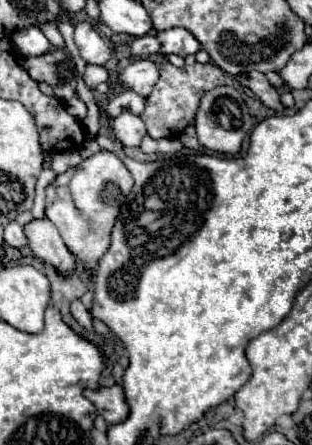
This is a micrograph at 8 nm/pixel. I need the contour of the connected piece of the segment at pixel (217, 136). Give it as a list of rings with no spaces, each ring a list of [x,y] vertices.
[[[211,90],[201,98],[201,104],[195,112],[195,128],[197,128],[197,138],[199,144],[213,150],[213,152],[221,152],[221,154],[237,154],[241,150],[241,142],[245,132],[239,128],[233,130],[225,130],[215,114],[213,114],[213,102],[215,98],[221,96],[221,90]]]

